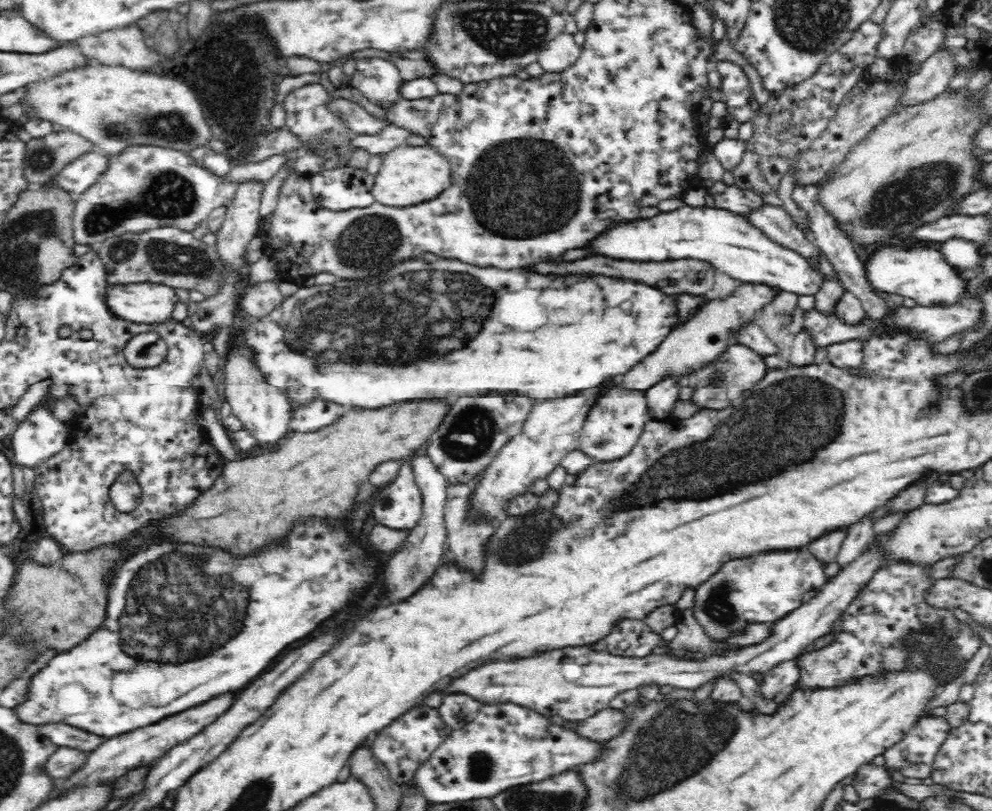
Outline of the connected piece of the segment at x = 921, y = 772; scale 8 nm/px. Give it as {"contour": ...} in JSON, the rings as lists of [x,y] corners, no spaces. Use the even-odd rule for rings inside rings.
{"contour":[[[923,714],[919,718],[920,720],[914,720],[912,728],[908,728],[902,734],[902,738],[892,744],[890,748],[886,748],[882,755],[884,756],[885,766],[897,768],[905,776],[923,779],[933,771],[936,755],[953,727],[945,717]]]}

